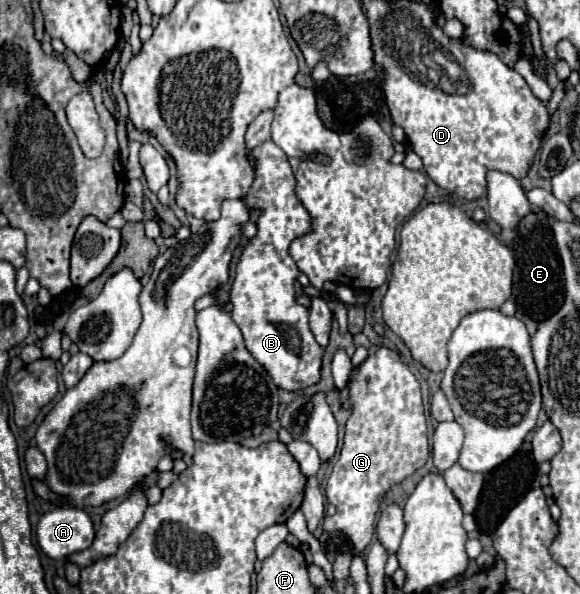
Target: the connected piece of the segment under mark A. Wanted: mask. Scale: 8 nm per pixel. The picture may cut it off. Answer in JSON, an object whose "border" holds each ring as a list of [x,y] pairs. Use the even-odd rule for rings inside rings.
{"border":[[[60,506],[38,520],[36,540],[46,556],[68,558],[92,544],[94,526],[84,510]]]}

